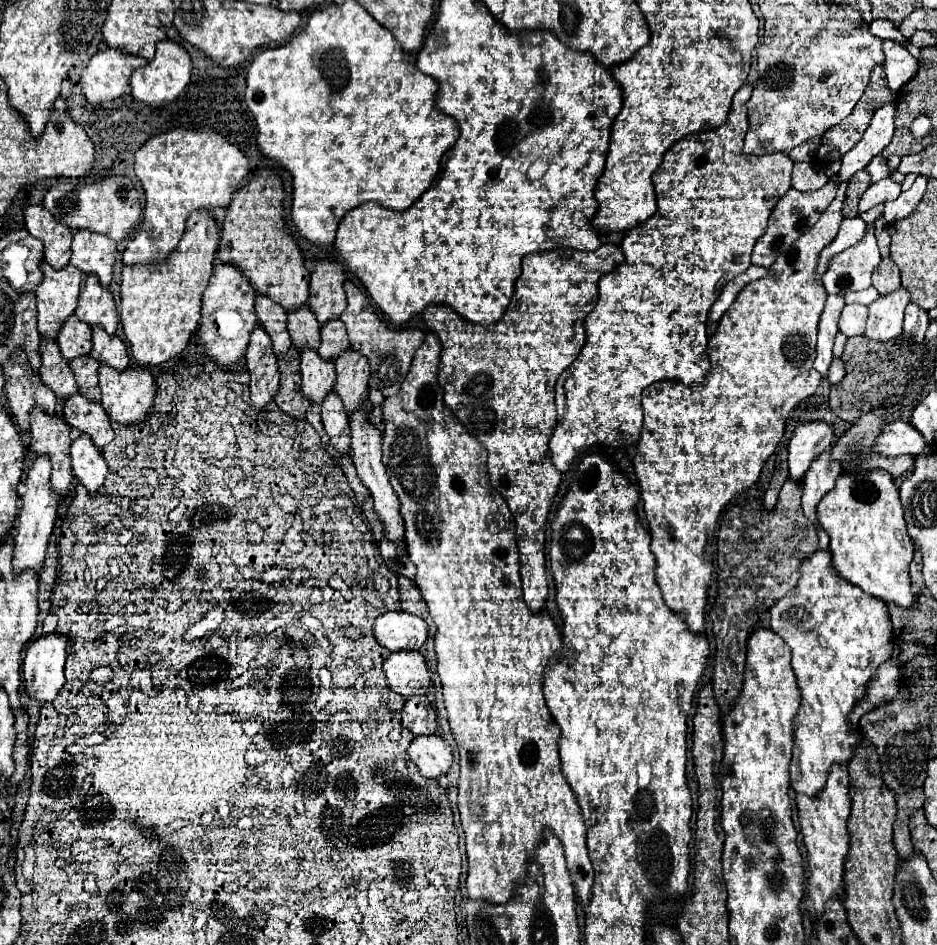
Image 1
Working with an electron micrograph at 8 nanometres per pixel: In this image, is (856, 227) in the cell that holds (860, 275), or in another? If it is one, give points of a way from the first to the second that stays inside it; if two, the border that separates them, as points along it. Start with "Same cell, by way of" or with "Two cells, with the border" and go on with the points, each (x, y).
Two cells, with the border (821, 280), (832, 256), (851, 248), (856, 242), (859, 242), (866, 233), (867, 225)

